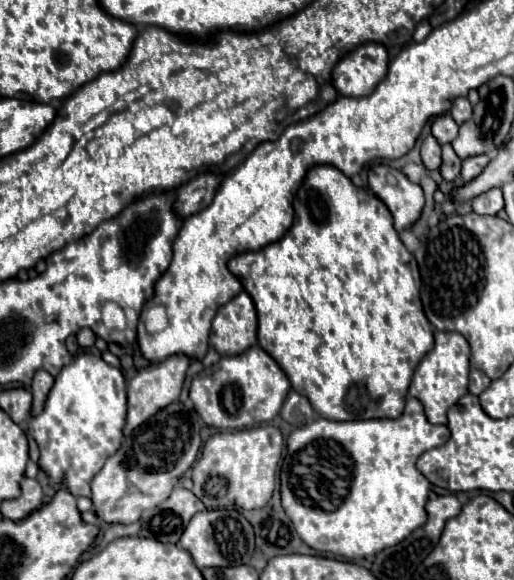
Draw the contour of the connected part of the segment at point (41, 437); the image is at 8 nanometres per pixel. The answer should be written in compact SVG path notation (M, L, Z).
M91 352L77 354L55 378L43 412L31 416L27 424L41 452L39 466L47 472L53 490L65 486L73 496L91 496L91 480L105 460L121 446L125 414L127 396L121 370L109 366Z

